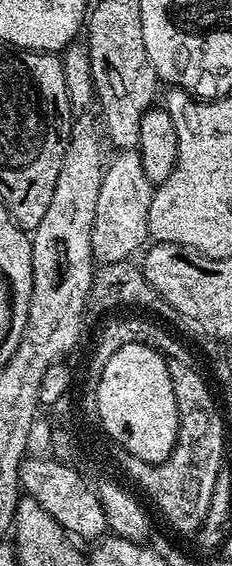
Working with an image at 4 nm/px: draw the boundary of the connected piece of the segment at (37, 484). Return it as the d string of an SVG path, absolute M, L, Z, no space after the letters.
M29 456L18 466L18 482L27 496L33 497L46 508L48 514L67 533L73 531L107 530L106 514L97 490L81 475L75 466L64 464L54 457Z

